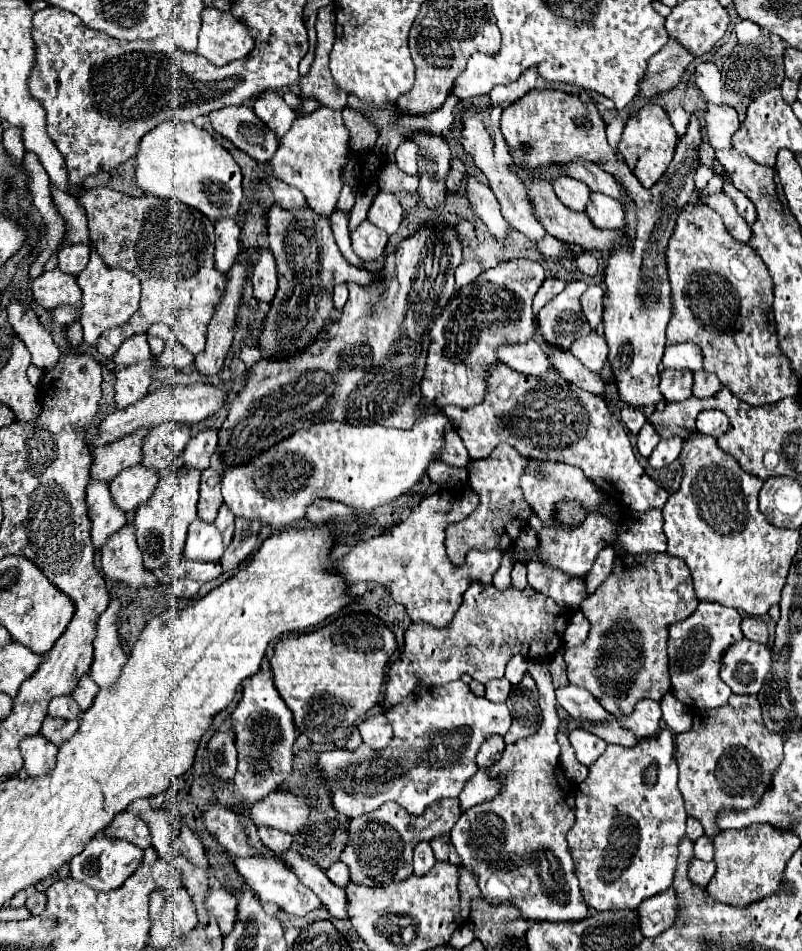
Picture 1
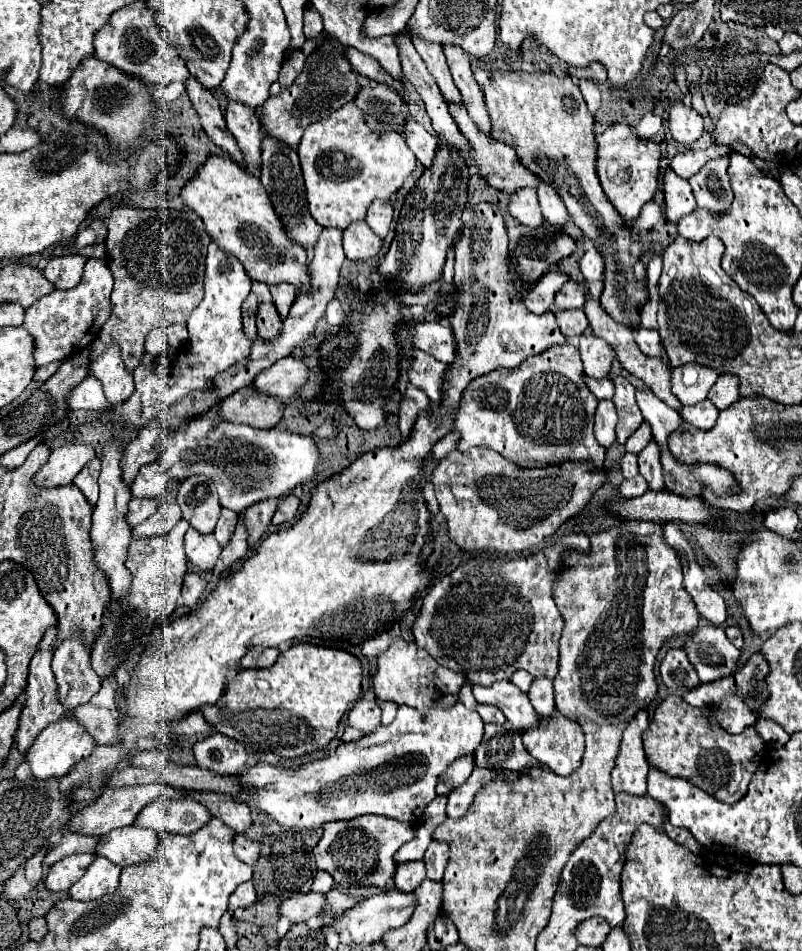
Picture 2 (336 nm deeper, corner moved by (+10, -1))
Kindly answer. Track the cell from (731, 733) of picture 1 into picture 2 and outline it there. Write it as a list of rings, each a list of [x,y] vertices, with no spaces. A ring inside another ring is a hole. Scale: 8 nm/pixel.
[[[668,696],[654,712],[650,728],[642,736],[644,752],[650,766],[666,772],[674,778],[686,778],[706,794],[720,802],[738,802],[754,776],[758,762],[764,754],[764,744],[756,734],[754,726],[742,734],[728,734],[718,726],[712,716],[712,708],[694,708],[680,696]]]

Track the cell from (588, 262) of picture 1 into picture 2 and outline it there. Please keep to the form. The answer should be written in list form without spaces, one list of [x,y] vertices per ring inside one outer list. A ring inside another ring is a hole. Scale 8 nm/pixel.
[[[588,244],[582,260],[580,260],[580,270],[586,282],[598,282],[604,278],[604,260],[600,256],[600,252]]]

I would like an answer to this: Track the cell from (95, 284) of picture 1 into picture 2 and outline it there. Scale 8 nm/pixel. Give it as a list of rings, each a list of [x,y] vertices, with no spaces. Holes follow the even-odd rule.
[[[90,258],[84,268],[84,276],[76,288],[70,290],[54,290],[42,296],[26,310],[24,328],[34,336],[34,360],[36,366],[46,366],[50,362],[62,362],[72,352],[78,352],[92,344],[96,332],[100,332],[102,324],[108,320],[112,302],[112,272],[106,260]]]

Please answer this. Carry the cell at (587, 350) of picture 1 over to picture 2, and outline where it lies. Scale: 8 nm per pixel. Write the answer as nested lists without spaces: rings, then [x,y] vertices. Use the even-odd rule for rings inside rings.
[[[588,332],[580,336],[578,348],[582,354],[586,376],[592,376],[596,380],[606,378],[612,368],[612,360],[614,360],[614,350],[608,346],[608,342]]]

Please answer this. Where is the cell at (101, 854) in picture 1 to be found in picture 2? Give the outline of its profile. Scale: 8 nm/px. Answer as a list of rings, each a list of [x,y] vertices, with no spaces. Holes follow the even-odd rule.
[[[96,856],[92,864],[88,866],[86,874],[72,884],[68,894],[74,900],[96,900],[102,898],[104,894],[110,894],[118,888],[118,878],[120,878],[120,866],[112,864],[110,860]]]

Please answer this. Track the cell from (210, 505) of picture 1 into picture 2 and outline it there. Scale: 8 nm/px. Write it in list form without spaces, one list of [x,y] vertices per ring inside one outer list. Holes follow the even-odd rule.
[[[192,476],[180,484],[178,504],[182,518],[190,522],[200,534],[212,534],[220,518],[220,502],[216,484],[206,476]]]

